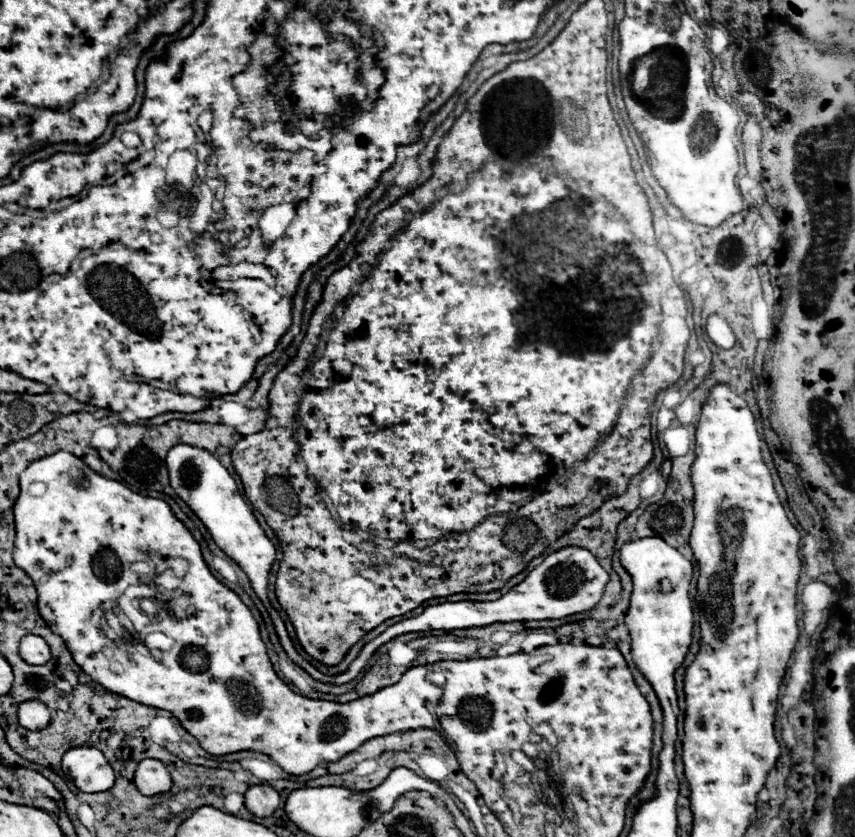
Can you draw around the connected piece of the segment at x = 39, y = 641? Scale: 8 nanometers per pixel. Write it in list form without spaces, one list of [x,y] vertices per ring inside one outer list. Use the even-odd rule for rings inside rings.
[[[28,634],[20,640],[20,656],[28,664],[46,664],[50,660],[50,648],[44,638]]]

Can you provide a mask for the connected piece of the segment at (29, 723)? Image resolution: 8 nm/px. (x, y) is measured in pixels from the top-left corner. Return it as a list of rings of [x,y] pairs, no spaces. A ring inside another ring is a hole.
[[[28,700],[18,708],[18,722],[26,730],[44,730],[52,720],[52,712],[38,700]]]

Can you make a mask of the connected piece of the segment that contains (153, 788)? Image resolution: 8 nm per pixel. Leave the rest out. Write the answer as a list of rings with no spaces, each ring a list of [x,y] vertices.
[[[142,760],[136,768],[134,784],[144,796],[156,796],[172,788],[172,778],[160,760]]]

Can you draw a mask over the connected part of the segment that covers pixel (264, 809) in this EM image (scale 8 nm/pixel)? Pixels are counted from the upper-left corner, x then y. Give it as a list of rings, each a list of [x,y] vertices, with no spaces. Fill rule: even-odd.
[[[256,784],[250,786],[244,794],[246,798],[246,808],[254,814],[254,816],[272,816],[272,812],[278,808],[280,804],[280,796],[278,792],[270,786],[270,784]]]

